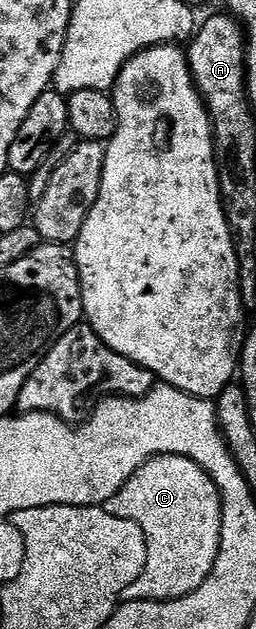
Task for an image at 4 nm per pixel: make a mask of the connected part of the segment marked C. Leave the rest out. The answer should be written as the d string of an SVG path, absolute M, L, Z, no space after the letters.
M159 455L149 460L105 504L107 513L122 520L136 521L145 533L147 555L145 569L137 581L121 593L120 604L179 600L204 584L219 559L221 517L220 493L203 467L180 455Z

